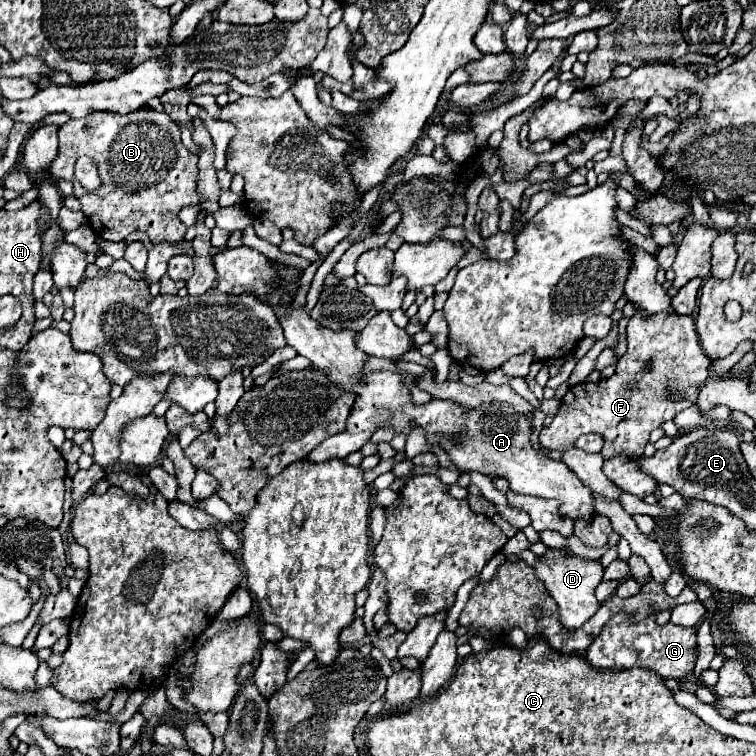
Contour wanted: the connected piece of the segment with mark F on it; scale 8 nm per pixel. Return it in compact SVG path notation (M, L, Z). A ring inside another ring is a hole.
M637 312L631 316L627 324L627 352L621 356L617 370L611 378L599 380L597 384L577 384L571 386L565 398L561 400L561 408L553 422L545 426L539 434L539 442L545 448L551 450L567 450L575 444L575 440L581 434L601 434L605 444L603 444L603 458L609 460L617 454L625 454L629 458L637 458L643 454L651 430L659 428L663 422L673 420L675 414L679 414L683 408L689 408L695 404L697 396L697 386L703 384L709 378L709 366L711 360L703 354L703 348L699 346L699 338L695 332L695 324L691 316L681 316L681 314L649 314L649 312ZM653 364L651 370L647 366ZM679 394L687 396L687 400L671 400L671 396Z

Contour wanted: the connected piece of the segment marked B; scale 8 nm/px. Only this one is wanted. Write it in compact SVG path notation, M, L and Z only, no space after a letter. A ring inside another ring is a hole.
M139 108L131 114L107 114L107 112L93 112L79 120L69 120L59 128L59 156L53 160L49 172L55 178L71 182L75 188L75 196L81 202L81 211L91 228L97 232L99 238L109 242L125 240L133 230L141 230L149 236L153 244L159 242L181 242L185 238L187 226L179 220L179 212L185 206L199 206L199 192L195 190L197 174L197 156L189 150L173 150L181 146L181 134L175 134L175 122L171 120L157 120L157 112L149 108ZM79 156L91 156L99 164L99 176L103 186L99 192L89 192L79 184L74 176L75 160Z

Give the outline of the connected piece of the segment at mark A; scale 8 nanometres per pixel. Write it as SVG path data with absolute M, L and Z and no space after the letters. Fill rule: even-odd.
M275 306L275 314L285 330L285 340L293 346L301 356L309 358L315 370L327 374L333 386L339 386L343 392L355 394L355 404L351 408L351 416L347 418L345 432L339 432L319 444L307 458L311 462L325 462L329 458L347 458L351 452L361 450L377 428L391 426L395 434L409 436L413 426L425 430L427 436L439 436L439 446L447 452L449 460L461 472L481 472L491 478L505 478L509 488L517 494L531 494L539 498L553 498L559 500L559 512L569 516L571 520L585 518L589 520L593 510L593 496L583 482L563 464L543 456L541 452L533 450L529 442L531 428L527 426L527 418L523 414L515 414L511 406L499 406L499 402L491 402L491 406L481 406L481 416L477 408L465 408L451 400L429 400L427 404L413 404L411 392L403 386L399 374L365 374L363 366L367 362L367 354L355 346L355 332L341 330L333 332L323 328L319 322L309 318L309 310L299 308L289 312L289 306ZM465 430L465 436L463 436ZM459 438L459 442L457 442Z

